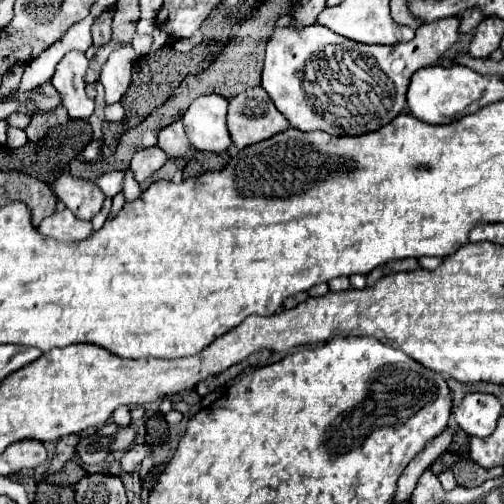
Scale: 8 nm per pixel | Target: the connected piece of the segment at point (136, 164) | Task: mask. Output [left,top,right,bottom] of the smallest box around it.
[131,147,167,183]

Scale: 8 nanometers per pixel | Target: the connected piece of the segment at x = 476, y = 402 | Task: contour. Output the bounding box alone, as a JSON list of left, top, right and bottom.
[455,393,501,437]

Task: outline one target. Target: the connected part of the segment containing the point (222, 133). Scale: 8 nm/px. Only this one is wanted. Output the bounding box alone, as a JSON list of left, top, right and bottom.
[183,95,231,155]

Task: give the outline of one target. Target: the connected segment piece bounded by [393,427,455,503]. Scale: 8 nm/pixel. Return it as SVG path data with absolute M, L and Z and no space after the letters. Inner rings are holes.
M447 427L439 437L435 437L435 441L431 441L431 445L427 445L427 449L423 449L423 453L419 453L419 457L415 457L415 461L411 461L411 465L407 465L407 469L399 477L399 487L397 487L393 503L403 503L411 495L419 475L427 467L431 467L431 463L449 447L449 443L453 439L453 433L455 431L451 427Z

